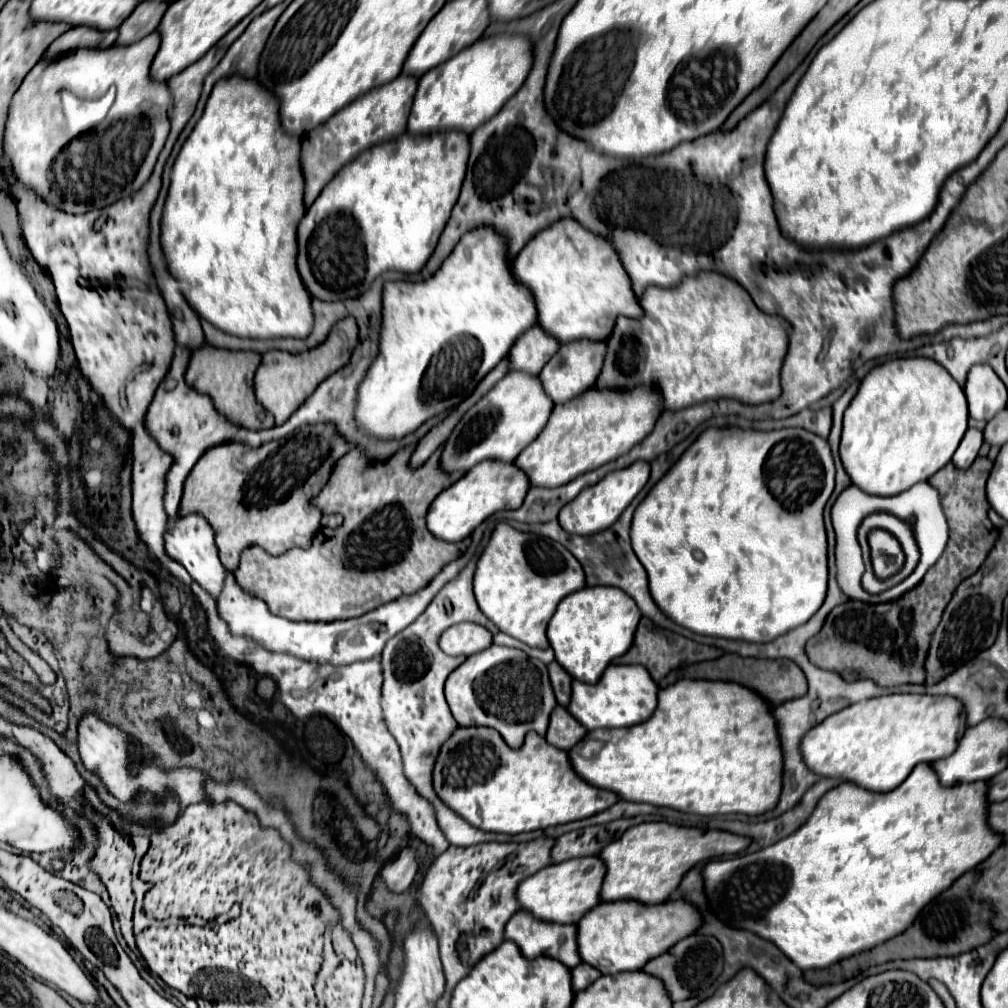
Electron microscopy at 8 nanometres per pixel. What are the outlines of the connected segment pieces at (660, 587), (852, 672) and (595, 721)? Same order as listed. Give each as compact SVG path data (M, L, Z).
M710 427L706 429L684 453L682 457L670 467L670 471L650 489L646 499L636 507L632 519L632 547L638 555L640 563L644 565L650 581L650 593L656 605L678 625L700 633L700 635L714 635L726 639L742 639L754 643L772 641L786 631L804 625L824 603L826 597L826 577L828 577L828 545L826 545L826 531L822 511L828 497L834 491L834 457L828 447L826 439L820 439L816 433L796 427L796 429L776 429L776 431L754 431L754 429L740 429L740 427Z
M978 457L966 471L960 471L954 463L948 463L932 475L932 479L928 479L928 483L940 491L950 525L950 541L942 557L928 569L924 579L914 589L896 601L880 605L846 601L844 605L838 605L828 615L822 631L806 643L806 653L812 663L842 673L846 681L870 677L878 685L924 683L924 663L930 639L940 623L944 607L948 605L958 583L978 571L980 563L998 539L998 529L988 519L990 503L986 499L986 479L990 465L992 461L988 457Z
M608 665L598 683L586 685L582 681L572 683L570 713L588 729L598 727L630 727L646 721L658 705L658 685L642 665Z

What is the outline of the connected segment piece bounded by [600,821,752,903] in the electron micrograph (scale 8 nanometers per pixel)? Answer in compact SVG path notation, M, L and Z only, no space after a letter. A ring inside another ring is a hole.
M648 821L628 829L620 839L606 845L600 853L606 863L606 877L602 889L602 901L636 899L642 903L662 903L680 885L684 875L700 861L736 855L752 843L746 835L736 835L730 831L702 831L696 827L678 827L662 821Z

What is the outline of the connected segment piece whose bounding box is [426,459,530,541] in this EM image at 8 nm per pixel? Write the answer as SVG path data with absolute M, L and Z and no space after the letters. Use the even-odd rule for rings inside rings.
M492 459L488 463L480 463L434 499L426 517L428 529L438 539L462 541L492 513L500 509L520 507L520 503L524 503L524 495L528 493L528 489L528 479L524 479L524 473L516 471L512 463L492 463Z

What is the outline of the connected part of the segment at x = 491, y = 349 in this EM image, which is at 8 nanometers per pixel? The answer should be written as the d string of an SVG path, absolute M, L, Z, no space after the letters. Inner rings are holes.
M478 227L478 229L472 229L468 231L460 243L454 247L454 251L450 253L450 257L440 265L440 269L426 281L418 281L418 283L410 283L410 281L388 281L384 285L384 319L382 319L382 333L380 333L380 355L376 357L376 361L370 365L368 373L366 373L366 379L362 381L360 389L358 389L358 405L356 405L356 419L360 421L360 425L376 435L376 437L384 437L384 439L400 439L408 433L412 433L414 429L418 429L424 421L444 413L444 411L450 411L454 409L456 405L460 405L468 395L472 395L472 391L476 389L476 385L480 383L480 379L490 371L494 369L506 355L508 351L512 349L512 343L516 343L516 339L528 331L534 323L536 323L536 303L532 303L532 295L528 295L528 289L526 287L520 287L520 283L516 283L516 279L512 279L512 273L510 273L510 261L508 261L508 239L498 233L494 227ZM470 341L476 341L480 351L478 357L472 357L472 351L470 351Z

